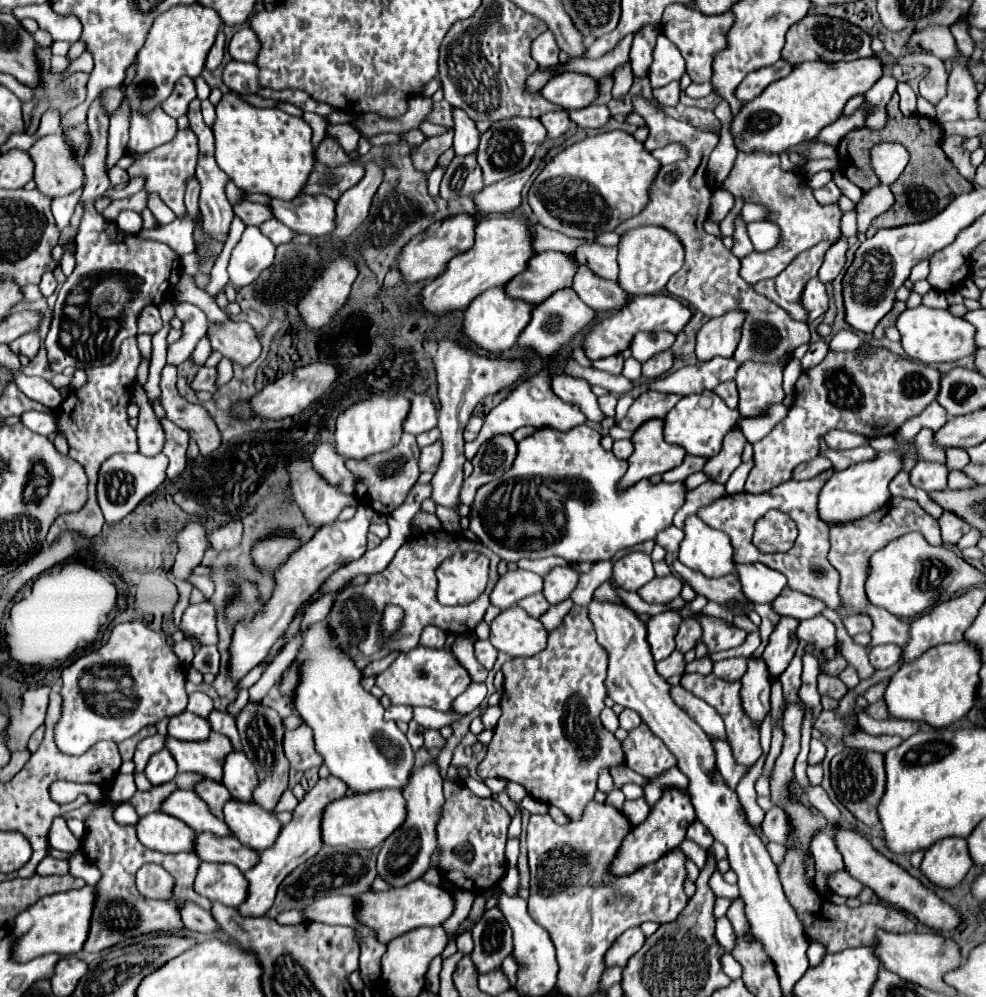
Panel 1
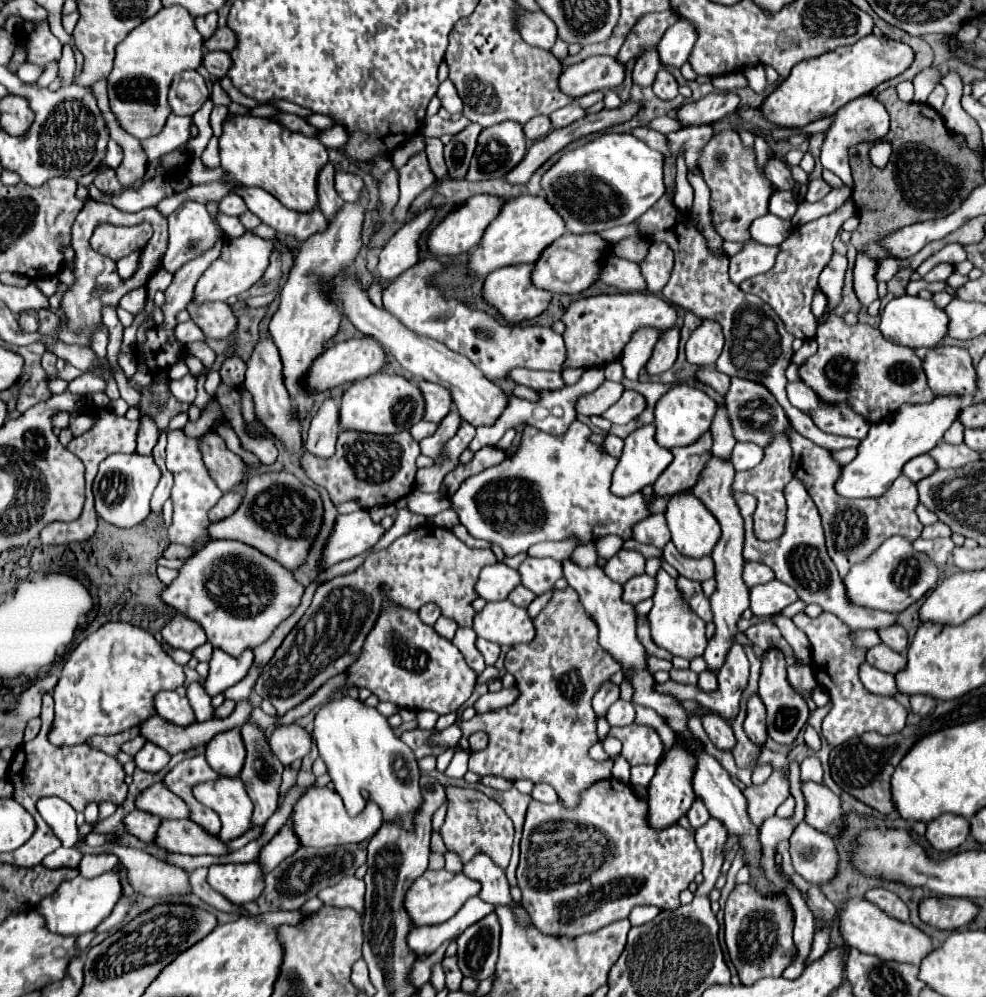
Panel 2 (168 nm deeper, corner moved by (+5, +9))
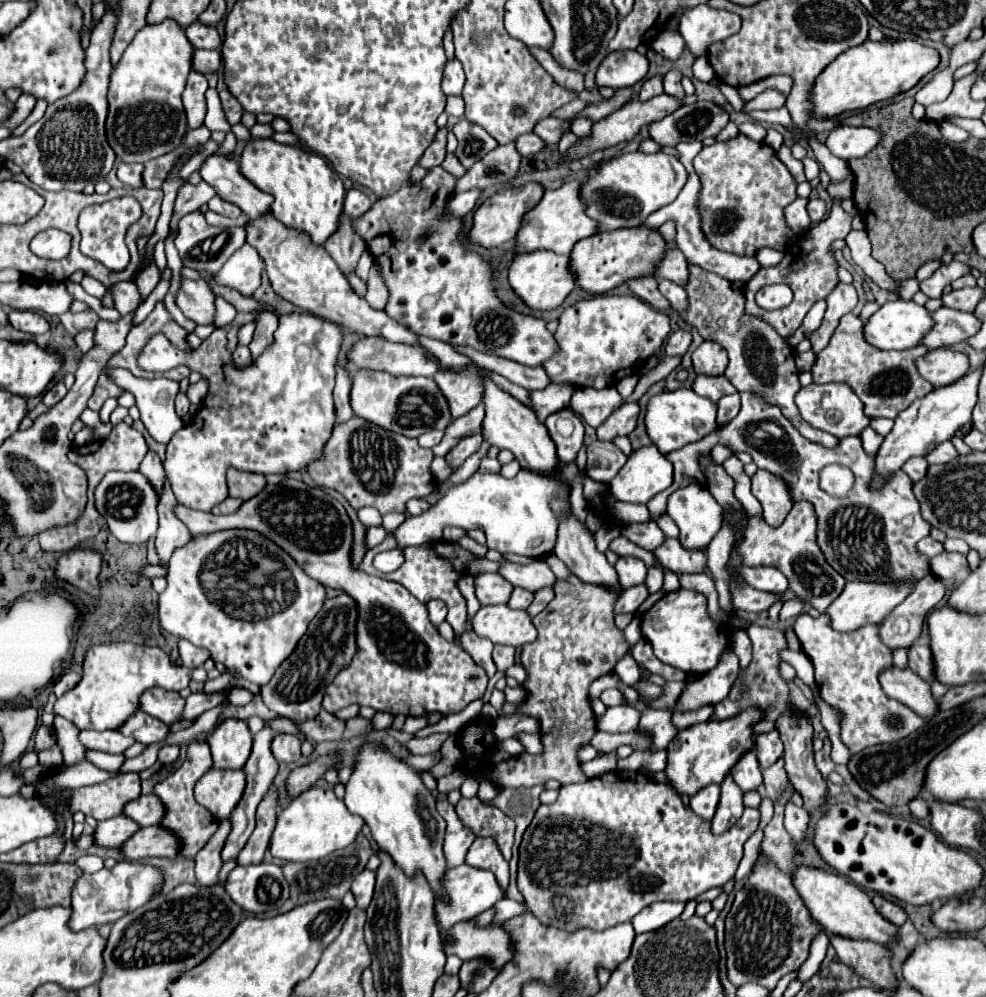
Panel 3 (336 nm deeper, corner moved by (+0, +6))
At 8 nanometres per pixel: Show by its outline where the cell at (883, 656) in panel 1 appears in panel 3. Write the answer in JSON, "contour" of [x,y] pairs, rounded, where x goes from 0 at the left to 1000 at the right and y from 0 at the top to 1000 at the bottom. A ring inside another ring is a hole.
{"contour":[[[900,668],[900,672],[891,676],[891,684],[902,700],[918,704],[918,708],[928,712],[932,718],[942,720],[950,714],[950,702],[942,694],[942,684],[928,678],[924,670]]]}

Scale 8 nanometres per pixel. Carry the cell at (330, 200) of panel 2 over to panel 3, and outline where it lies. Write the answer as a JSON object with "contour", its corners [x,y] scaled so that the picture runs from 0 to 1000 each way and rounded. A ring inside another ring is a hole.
{"contour":[[[348,217],[344,221],[344,231],[340,231],[340,235],[336,235],[336,239],[330,243],[330,251],[342,263],[348,275],[354,275],[362,267],[362,261],[370,253],[370,247],[368,239],[360,235],[358,219]]]}

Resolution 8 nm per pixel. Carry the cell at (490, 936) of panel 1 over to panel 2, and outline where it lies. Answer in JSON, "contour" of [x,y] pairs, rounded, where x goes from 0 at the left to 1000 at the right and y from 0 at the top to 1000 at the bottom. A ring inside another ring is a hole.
{"contour":[[[495,918],[487,926],[481,926],[465,940],[465,970],[471,980],[483,984],[495,982],[501,976],[505,962],[507,930],[505,920]]]}

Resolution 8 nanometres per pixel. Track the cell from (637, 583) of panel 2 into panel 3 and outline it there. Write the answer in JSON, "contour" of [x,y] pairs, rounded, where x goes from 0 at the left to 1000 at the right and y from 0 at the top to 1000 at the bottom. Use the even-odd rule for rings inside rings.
{"contour":[[[648,586],[648,588],[642,588],[642,590],[636,590],[636,592],[630,592],[628,596],[628,602],[624,606],[624,614],[644,614],[658,598],[658,592],[654,586]]]}

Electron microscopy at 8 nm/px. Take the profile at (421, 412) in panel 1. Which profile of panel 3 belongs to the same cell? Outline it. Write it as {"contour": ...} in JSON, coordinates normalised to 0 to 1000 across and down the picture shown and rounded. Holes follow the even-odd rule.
{"contour":[[[472,367],[470,371],[447,371],[439,377],[447,395],[453,399],[457,419],[466,419],[486,405],[490,397],[490,377],[490,373],[478,367]]]}

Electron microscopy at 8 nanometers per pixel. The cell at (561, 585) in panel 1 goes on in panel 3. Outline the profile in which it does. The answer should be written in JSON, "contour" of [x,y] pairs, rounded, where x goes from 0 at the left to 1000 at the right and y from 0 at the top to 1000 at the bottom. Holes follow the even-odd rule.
{"contour":[[[512,564],[506,570],[506,576],[516,582],[520,588],[545,594],[551,588],[561,588],[563,586],[563,576],[559,574],[559,570],[553,564],[539,564],[539,566],[520,566],[520,564]]]}

